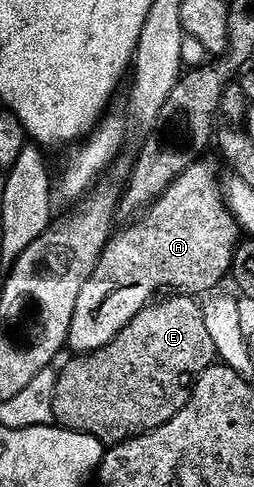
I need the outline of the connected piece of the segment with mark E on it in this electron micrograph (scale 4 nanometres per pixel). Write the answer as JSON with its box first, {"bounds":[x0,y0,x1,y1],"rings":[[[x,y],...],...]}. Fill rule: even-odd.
{"bounds":[53,293,217,445],"rings":[[[172,293],[169,299],[153,301],[142,308],[109,343],[87,353],[71,356],[69,364],[57,371],[54,385],[53,420],[71,431],[90,433],[105,445],[120,445],[170,421],[192,396],[196,379],[217,358],[214,341],[202,321],[202,309],[191,294]]]}

